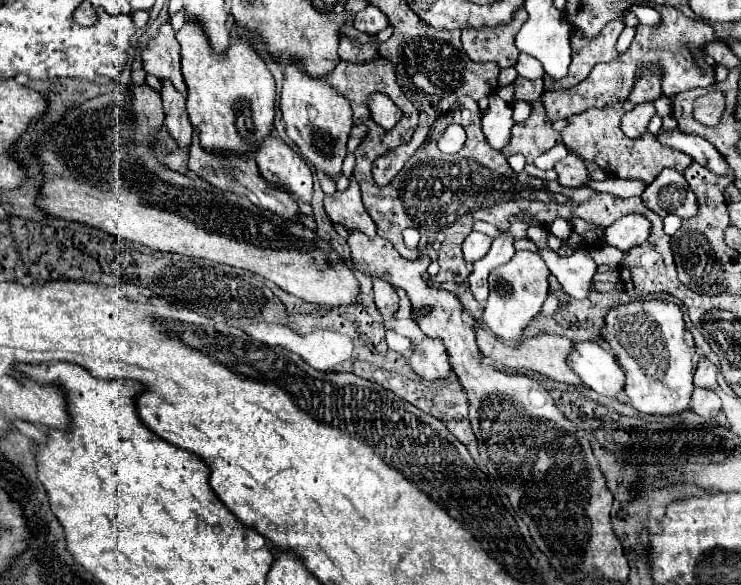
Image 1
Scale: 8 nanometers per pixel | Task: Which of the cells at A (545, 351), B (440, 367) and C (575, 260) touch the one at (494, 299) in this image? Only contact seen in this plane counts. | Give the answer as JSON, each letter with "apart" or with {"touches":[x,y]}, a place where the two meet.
{"A":{"touches":[497,336]},"B":"apart","C":{"touches":[544,262]}}

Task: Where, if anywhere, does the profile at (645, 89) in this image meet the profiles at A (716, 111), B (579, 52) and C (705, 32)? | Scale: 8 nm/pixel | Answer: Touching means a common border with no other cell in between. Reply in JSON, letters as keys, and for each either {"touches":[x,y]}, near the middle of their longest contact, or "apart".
{"A":"apart","B":"apart","C":{"touches":[641,75]}}

